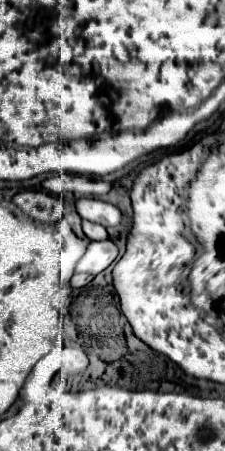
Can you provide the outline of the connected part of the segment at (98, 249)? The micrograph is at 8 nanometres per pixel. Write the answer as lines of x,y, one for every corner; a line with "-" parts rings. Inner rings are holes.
106,239
106,241
92,241
88,245
86,255
78,261
76,273
98,275
116,259
116,255
118,255
118,247
110,239

